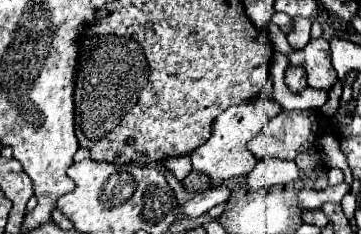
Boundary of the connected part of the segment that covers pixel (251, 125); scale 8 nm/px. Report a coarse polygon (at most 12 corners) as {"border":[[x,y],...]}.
{"border":[[264,93],[226,109],[190,153],[212,181],[250,173],[250,137],[282,107]]}

